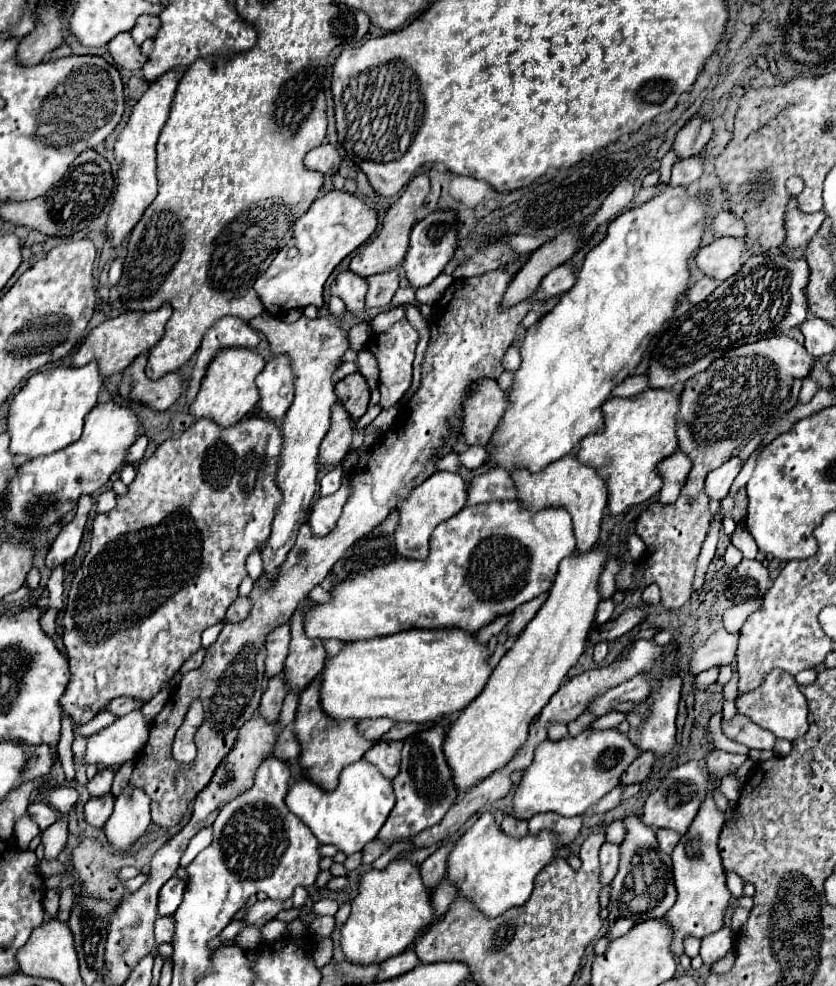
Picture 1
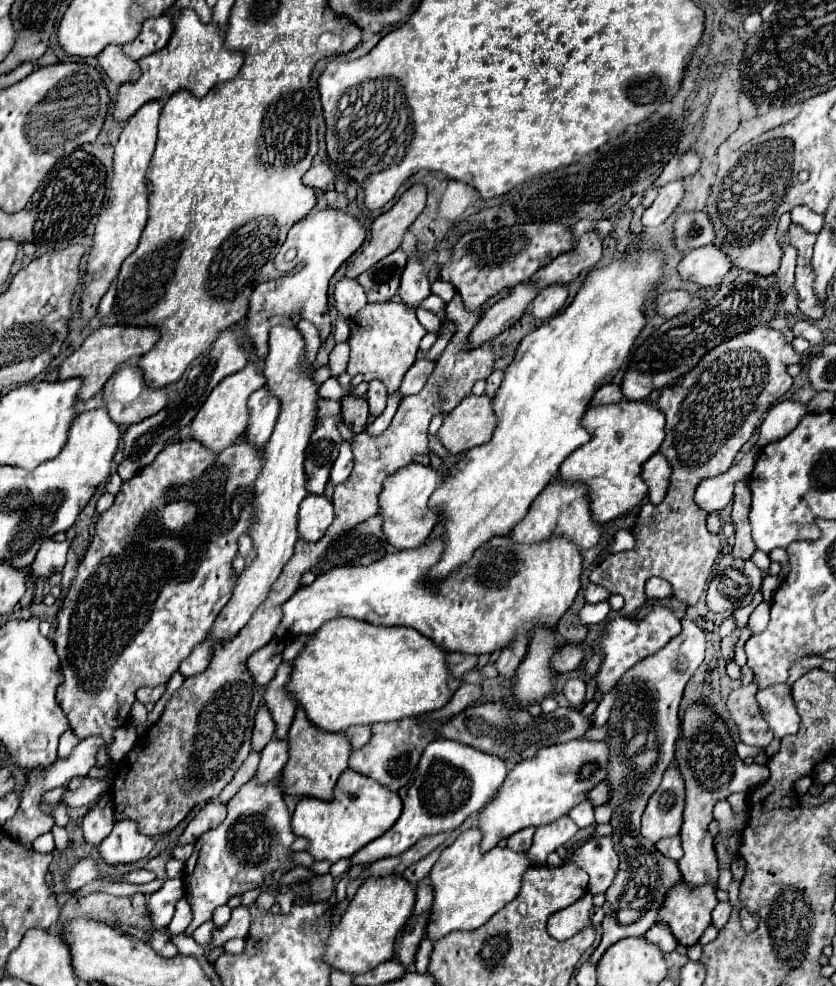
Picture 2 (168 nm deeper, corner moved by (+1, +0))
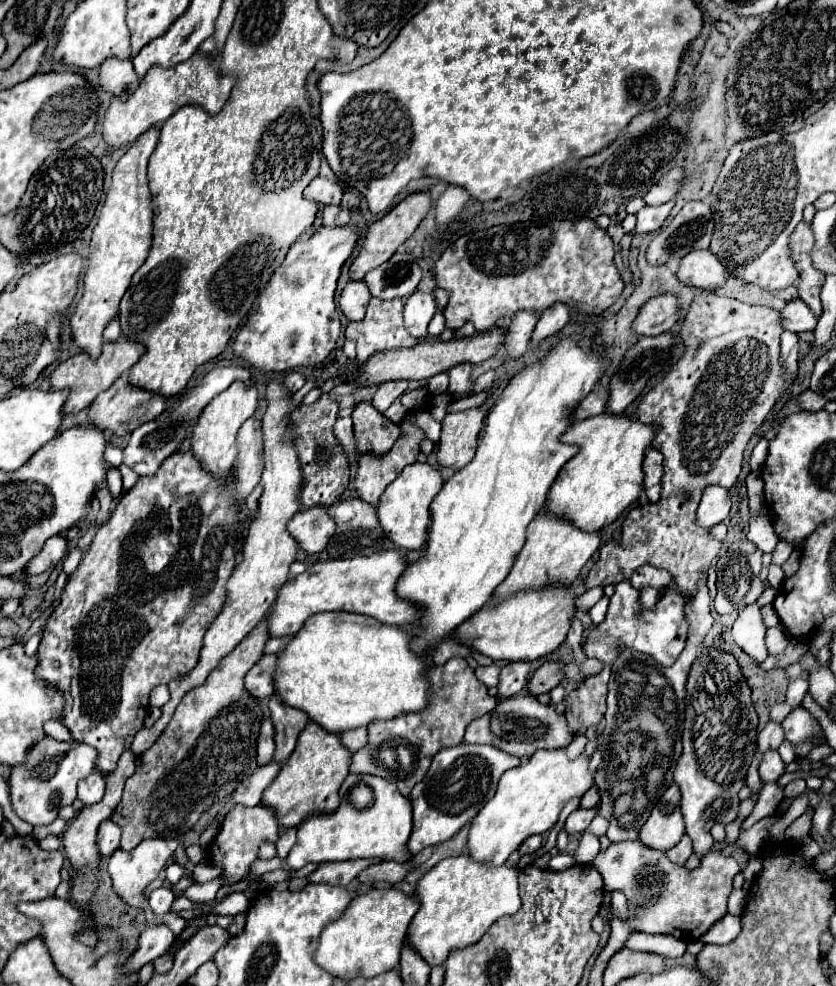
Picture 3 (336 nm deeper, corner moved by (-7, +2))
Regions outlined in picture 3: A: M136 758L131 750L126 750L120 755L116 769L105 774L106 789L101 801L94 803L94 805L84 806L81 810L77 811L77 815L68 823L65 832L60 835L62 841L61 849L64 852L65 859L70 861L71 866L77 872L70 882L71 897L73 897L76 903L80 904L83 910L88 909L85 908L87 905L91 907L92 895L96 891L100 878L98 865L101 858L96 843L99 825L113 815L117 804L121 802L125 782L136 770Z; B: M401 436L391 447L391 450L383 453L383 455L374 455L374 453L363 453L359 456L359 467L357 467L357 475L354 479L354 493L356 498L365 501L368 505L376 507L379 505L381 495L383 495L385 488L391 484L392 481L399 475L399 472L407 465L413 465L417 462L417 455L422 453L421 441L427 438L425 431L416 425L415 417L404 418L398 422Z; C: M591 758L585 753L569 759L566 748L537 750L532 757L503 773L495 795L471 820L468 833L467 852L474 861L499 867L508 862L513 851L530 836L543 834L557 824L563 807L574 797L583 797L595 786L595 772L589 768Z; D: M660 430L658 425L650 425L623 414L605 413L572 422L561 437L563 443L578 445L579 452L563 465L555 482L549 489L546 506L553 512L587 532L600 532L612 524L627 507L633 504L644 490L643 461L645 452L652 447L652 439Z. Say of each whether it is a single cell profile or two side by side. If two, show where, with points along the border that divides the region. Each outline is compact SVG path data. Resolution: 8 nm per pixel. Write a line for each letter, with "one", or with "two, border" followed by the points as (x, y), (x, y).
A: one
B: one
C: one
D: one

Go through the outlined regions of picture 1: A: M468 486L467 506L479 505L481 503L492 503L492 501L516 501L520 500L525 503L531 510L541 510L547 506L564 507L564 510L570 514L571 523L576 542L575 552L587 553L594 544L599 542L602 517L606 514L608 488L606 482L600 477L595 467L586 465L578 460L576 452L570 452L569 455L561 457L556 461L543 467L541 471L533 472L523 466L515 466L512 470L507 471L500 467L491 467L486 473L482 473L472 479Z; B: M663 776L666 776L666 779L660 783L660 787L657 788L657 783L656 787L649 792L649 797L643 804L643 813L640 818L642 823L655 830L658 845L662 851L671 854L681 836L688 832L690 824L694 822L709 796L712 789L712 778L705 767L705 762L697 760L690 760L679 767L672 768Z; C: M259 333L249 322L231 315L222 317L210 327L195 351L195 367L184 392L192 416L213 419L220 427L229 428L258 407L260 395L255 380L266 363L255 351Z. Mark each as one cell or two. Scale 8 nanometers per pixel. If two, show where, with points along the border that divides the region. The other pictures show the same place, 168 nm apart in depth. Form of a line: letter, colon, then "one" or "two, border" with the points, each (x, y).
A: two, border (509, 471), (509, 475), (516, 488), (517, 499)
B: two, border (655, 830), (658, 827), (669, 828), (673, 829), (680, 836)
C: two, border (254, 348), (236, 345), (222, 347), (206, 364), (199, 387), (192, 402), (189, 404)

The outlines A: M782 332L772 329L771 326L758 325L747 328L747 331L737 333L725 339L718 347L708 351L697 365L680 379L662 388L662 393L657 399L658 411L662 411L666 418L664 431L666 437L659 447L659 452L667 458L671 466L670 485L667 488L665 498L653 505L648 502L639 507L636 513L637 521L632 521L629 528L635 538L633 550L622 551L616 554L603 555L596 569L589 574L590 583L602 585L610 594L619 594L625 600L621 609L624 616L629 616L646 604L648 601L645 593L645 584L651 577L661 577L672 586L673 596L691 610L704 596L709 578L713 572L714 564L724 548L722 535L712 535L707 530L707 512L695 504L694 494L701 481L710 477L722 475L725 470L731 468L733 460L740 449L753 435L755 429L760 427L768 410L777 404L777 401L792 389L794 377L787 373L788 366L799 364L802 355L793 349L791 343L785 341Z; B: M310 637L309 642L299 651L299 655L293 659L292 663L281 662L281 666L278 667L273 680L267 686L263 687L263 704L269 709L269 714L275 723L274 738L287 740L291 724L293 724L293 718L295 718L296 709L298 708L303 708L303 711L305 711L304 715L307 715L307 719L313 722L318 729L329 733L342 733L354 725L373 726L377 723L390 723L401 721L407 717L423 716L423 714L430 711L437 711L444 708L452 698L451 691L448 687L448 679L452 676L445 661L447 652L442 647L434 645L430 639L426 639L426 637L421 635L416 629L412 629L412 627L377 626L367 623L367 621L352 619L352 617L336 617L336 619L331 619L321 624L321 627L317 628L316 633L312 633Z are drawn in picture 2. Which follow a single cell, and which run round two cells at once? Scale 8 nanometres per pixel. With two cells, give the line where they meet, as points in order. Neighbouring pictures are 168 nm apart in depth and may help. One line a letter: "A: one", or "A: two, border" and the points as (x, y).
A: one
B: two, border (292, 663), (285, 687), (298, 707)

